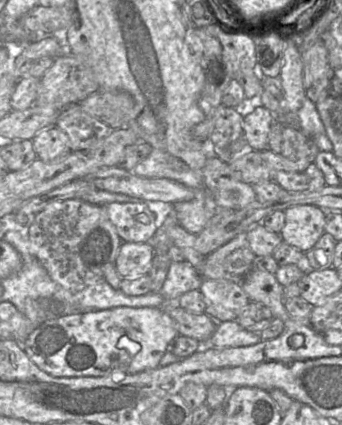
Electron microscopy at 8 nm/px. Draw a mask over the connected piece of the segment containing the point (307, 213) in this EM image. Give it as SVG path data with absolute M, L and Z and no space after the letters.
M295 205L284 213L283 241L304 253L312 249L325 232L326 211L314 205Z

